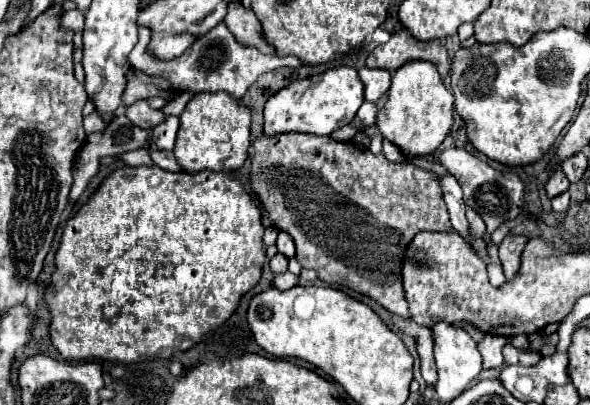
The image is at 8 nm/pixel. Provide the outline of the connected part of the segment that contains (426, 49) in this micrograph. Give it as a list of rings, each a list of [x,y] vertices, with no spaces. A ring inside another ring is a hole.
[[[405,27],[391,33],[391,39],[385,45],[379,45],[369,53],[367,67],[381,67],[381,69],[395,71],[411,59],[431,61],[441,73],[441,77],[445,77],[447,71],[451,69],[447,51],[439,39],[419,41]]]

